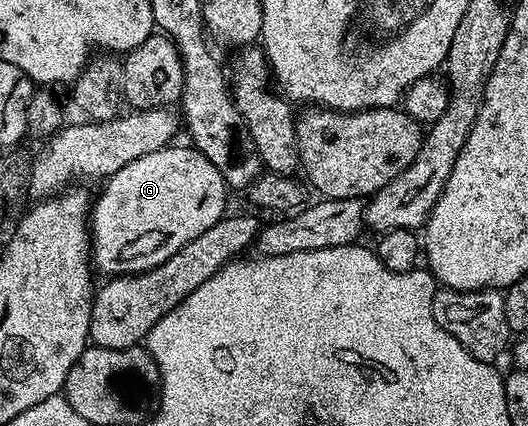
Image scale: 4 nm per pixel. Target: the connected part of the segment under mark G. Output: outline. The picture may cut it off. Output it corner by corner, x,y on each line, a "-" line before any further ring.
170,143
159,151
151,151
151,155
143,155
143,159
127,163
127,167
108,177
105,190
98,197
96,194
91,205
91,261
98,274
124,277
130,273
145,273
171,259
179,247
191,243
195,235
203,235
207,227
226,216
227,186
215,163
188,144
177,144

